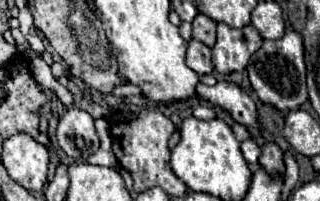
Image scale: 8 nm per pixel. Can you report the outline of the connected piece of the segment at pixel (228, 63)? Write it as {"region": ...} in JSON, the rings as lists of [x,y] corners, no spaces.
{"region":[[[220,22],[216,44],[212,48],[212,64],[220,74],[242,72],[260,44],[262,36],[250,24],[236,30]]]}

